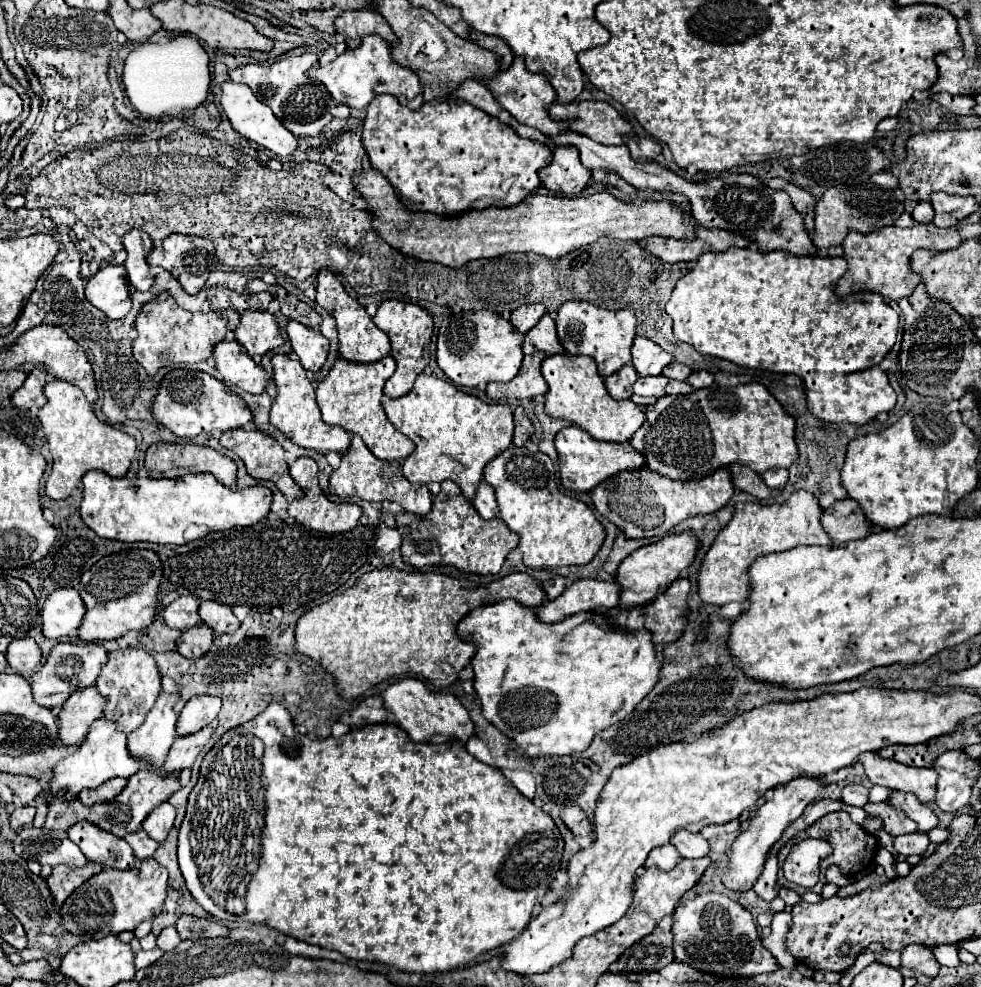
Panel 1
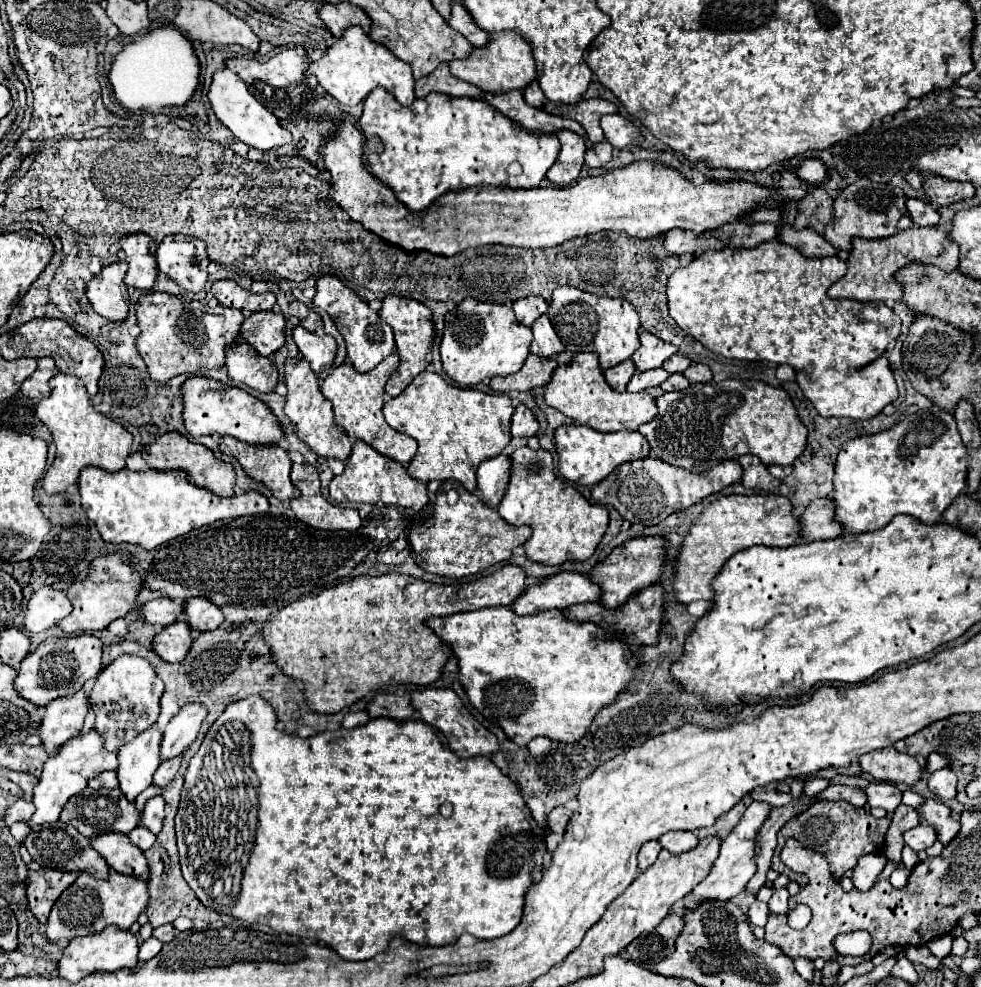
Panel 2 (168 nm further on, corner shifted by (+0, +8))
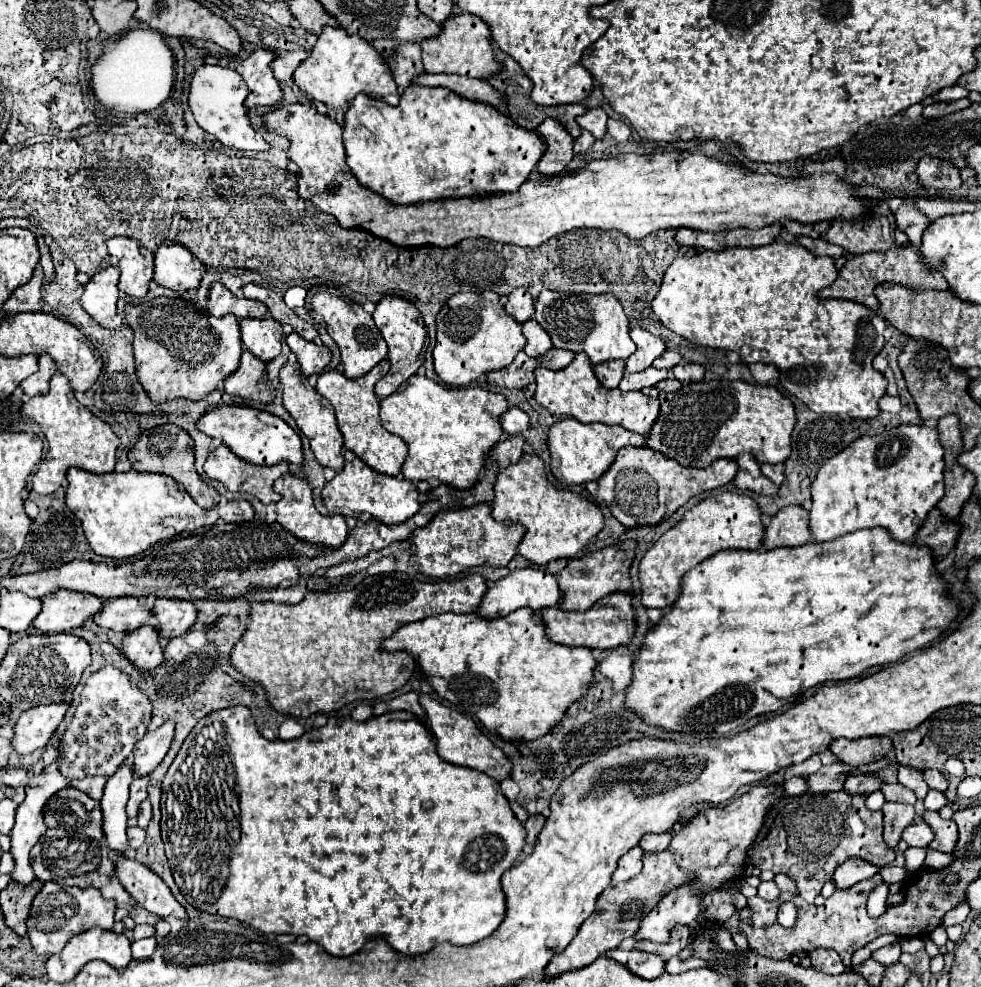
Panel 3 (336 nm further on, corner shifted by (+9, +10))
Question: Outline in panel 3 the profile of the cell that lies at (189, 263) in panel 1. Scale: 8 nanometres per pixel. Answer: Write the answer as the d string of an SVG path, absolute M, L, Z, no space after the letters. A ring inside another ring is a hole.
M162 244L156 252L154 282L158 286L186 292L200 284L200 260L180 244Z

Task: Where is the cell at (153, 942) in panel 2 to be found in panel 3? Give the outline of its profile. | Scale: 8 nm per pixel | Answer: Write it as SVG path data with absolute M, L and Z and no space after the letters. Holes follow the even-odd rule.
M142 938L142 940L134 940L132 942L132 956L138 958L138 960L144 960L144 958L150 958L152 952L156 948L156 938Z

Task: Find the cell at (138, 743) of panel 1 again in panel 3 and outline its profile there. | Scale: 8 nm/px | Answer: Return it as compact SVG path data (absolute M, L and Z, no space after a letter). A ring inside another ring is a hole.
M122 764L120 770L108 778L104 786L104 796L100 800L102 808L102 828L104 838L108 842L108 848L114 856L126 856L128 854L128 840L126 840L126 800L132 784L132 768L128 764Z

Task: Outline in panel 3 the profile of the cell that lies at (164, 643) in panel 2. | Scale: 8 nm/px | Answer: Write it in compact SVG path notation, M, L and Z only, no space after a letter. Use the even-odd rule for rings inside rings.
M142 626L124 636L120 652L140 670L152 670L164 660L160 638L156 638L156 628Z

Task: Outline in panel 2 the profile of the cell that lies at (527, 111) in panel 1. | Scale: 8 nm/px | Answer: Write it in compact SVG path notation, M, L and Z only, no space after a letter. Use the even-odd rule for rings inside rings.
M515 32L491 34L491 40L485 48L475 48L473 56L469 56L467 60L453 60L449 62L449 66L451 66L453 76L479 86L485 92L499 92L499 94L505 94L511 90L523 92L531 82L537 80L531 46Z

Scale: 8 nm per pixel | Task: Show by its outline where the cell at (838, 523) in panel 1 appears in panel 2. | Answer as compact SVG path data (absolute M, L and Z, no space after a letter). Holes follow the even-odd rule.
M833 498L813 500L801 516L801 526L807 540L829 540L843 534L843 524L835 520Z

